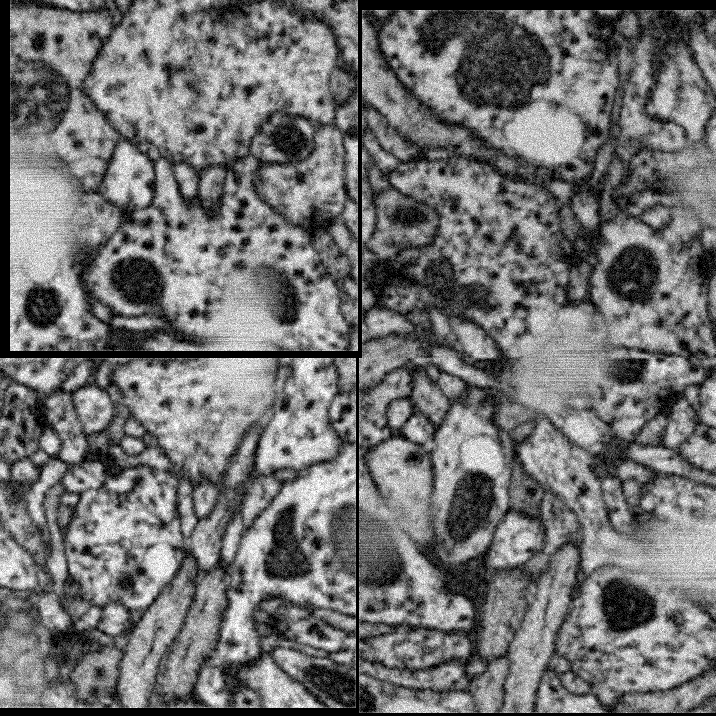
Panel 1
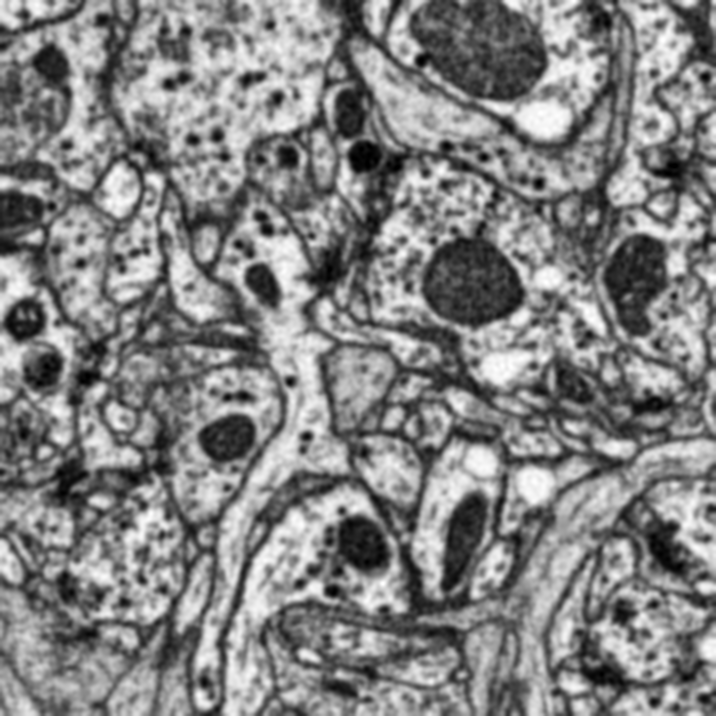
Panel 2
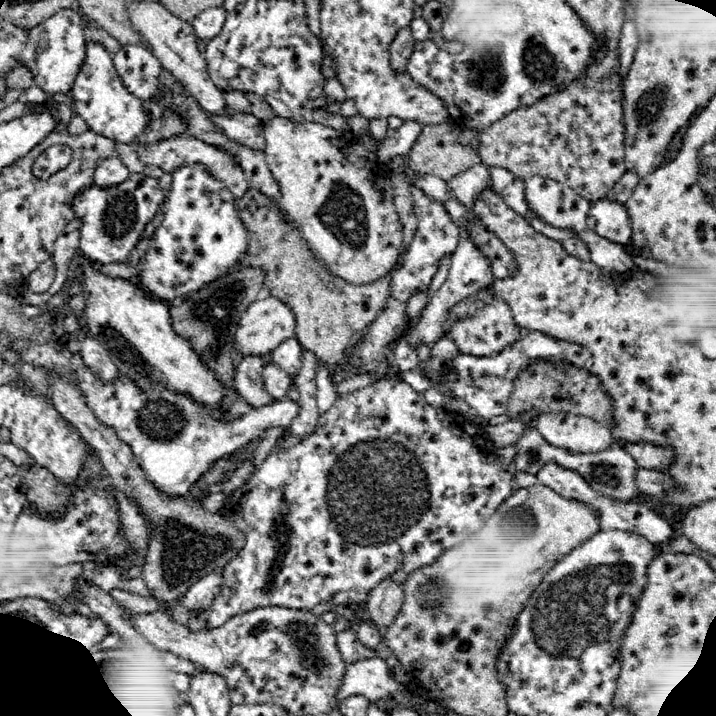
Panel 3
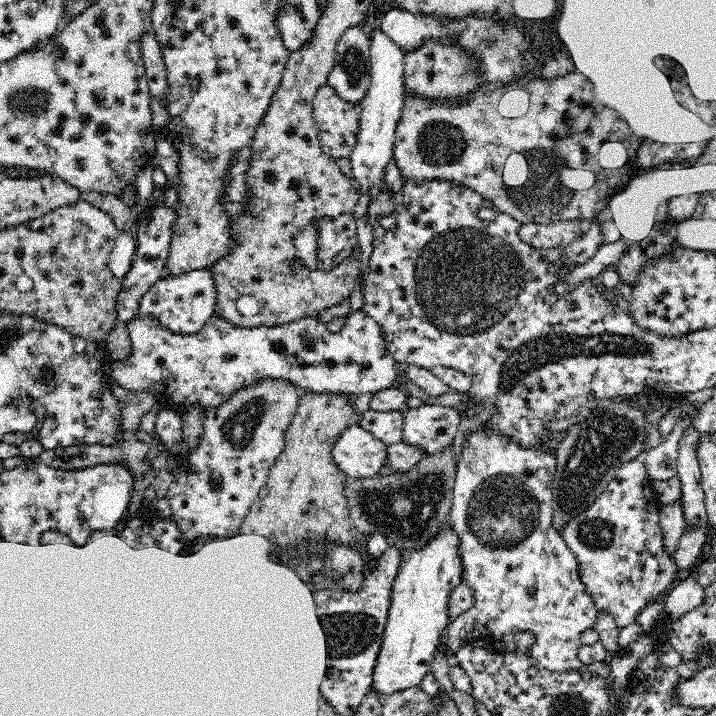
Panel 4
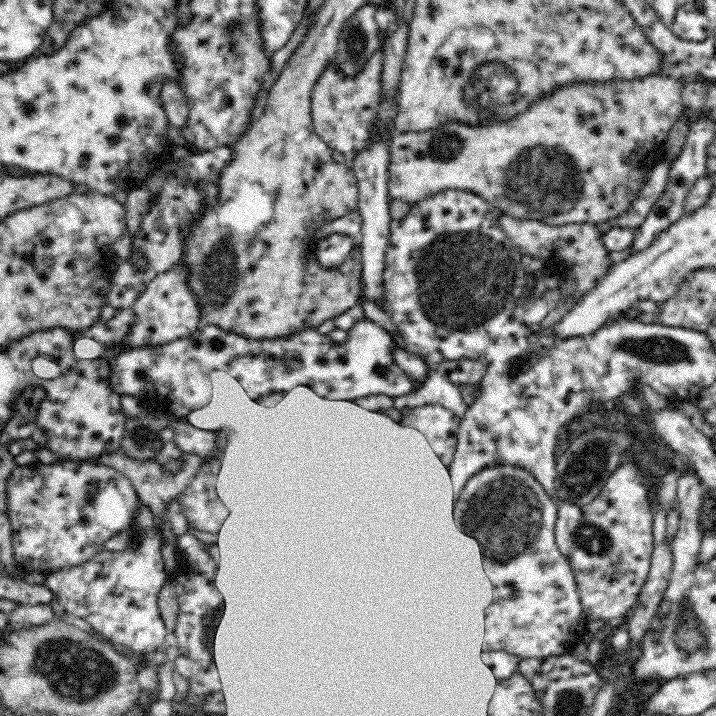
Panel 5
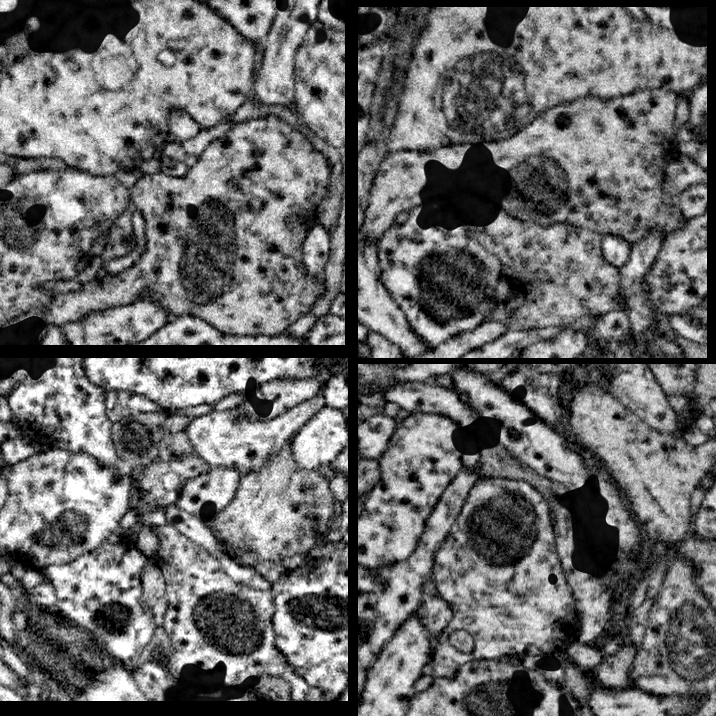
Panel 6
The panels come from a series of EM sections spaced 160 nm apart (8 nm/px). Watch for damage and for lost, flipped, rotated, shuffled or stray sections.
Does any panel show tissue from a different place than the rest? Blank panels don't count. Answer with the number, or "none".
none

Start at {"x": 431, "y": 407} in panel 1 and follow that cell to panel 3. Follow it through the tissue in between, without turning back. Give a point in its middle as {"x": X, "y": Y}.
{"x": 248, "y": 383}

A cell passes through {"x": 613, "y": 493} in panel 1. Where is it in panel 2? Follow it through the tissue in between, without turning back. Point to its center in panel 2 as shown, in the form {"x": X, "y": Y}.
{"x": 620, "y": 559}

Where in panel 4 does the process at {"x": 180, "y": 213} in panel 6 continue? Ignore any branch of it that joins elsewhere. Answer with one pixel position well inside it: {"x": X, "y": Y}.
{"x": 292, "y": 183}

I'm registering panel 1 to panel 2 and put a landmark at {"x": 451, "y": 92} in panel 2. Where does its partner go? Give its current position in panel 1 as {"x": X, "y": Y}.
{"x": 455, "y": 102}

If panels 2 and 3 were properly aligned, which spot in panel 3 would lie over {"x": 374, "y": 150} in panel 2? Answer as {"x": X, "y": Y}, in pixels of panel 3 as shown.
{"x": 537, "y": 466}

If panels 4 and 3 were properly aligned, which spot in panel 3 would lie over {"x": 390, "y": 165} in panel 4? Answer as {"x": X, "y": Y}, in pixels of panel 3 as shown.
{"x": 516, "y": 473}

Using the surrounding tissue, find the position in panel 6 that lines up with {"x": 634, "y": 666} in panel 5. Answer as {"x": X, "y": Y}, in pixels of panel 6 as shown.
{"x": 634, "y": 671}

